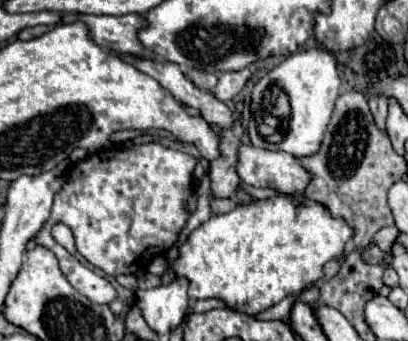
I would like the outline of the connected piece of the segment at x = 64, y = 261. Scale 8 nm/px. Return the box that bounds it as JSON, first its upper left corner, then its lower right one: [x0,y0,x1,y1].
[47,236,117,304]

